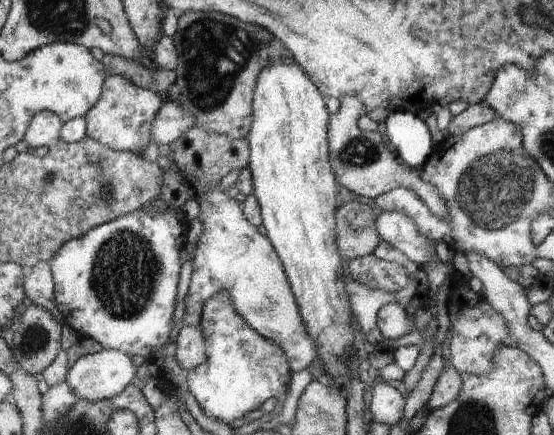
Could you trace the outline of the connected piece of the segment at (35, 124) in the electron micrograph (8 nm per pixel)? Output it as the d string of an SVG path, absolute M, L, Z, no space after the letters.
M52 111L38 112L30 120L30 126L26 130L24 140L29 144L31 150L39 146L50 148L60 139L60 130L62 130L64 123L62 118L58 118L57 114L52 114Z

